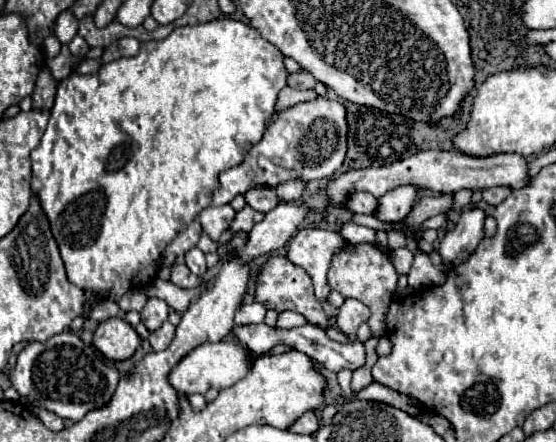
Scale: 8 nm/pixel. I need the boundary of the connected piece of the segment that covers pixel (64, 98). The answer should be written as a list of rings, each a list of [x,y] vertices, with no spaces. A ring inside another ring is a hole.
[[[221,16],[211,22],[201,22],[193,26],[177,26],[165,40],[143,42],[141,52],[137,56],[113,60],[105,64],[93,76],[71,74],[69,78],[59,82],[55,106],[51,110],[47,130],[41,138],[41,144],[31,152],[31,158],[33,158],[31,188],[37,192],[41,206],[49,218],[51,232],[59,244],[69,282],[73,282],[85,292],[95,294],[101,300],[105,298],[113,302],[119,302],[121,296],[129,292],[131,288],[151,286],[161,266],[161,260],[159,260],[161,252],[181,230],[187,228],[187,224],[203,208],[211,204],[211,194],[219,188],[219,174],[223,170],[237,166],[241,158],[245,158],[245,154],[251,150],[251,146],[263,138],[267,130],[267,120],[275,112],[277,94],[287,84],[287,68],[283,64],[283,58],[285,56],[281,54],[281,50],[275,48],[271,42],[263,40],[257,34],[257,30],[253,30],[245,22],[233,20],[229,16]]]

